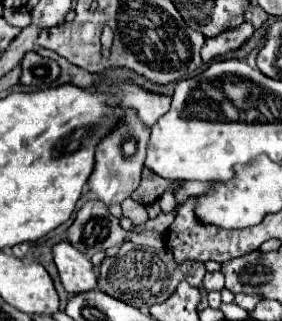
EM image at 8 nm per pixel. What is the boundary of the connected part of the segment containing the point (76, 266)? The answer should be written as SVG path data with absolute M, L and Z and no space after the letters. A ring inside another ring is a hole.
M58 242L52 248L54 264L60 274L60 282L66 292L86 292L96 286L96 274L92 272L92 262L80 254L72 244Z

